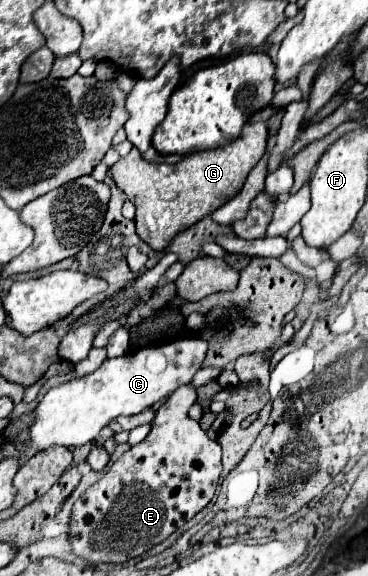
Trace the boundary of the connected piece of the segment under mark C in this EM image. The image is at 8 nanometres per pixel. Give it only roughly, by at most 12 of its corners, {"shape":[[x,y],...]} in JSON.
{"shape":[[181,338],[53,388],[25,450],[93,442],[171,396],[209,344]]}

